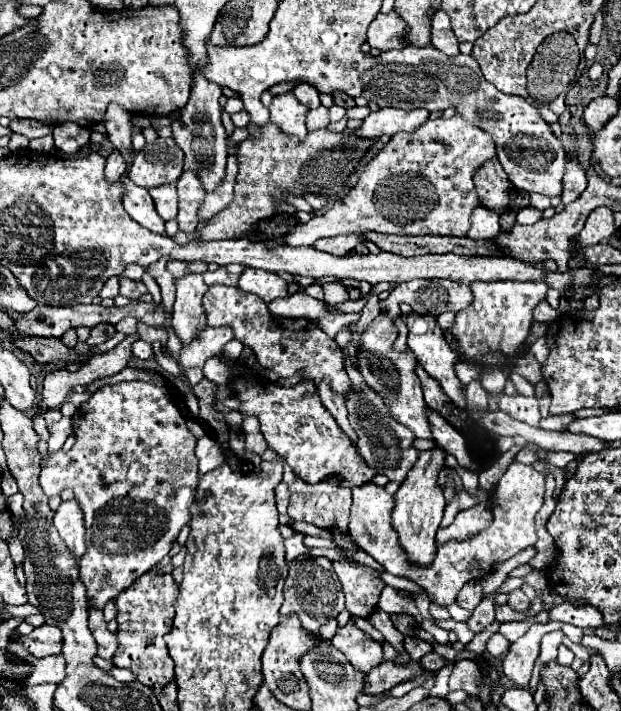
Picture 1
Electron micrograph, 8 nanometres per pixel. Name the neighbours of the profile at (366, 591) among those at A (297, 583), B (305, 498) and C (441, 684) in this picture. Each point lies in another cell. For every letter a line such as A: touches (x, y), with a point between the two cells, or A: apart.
A: touches (339, 583)
B: touches (337, 526)
C: apart

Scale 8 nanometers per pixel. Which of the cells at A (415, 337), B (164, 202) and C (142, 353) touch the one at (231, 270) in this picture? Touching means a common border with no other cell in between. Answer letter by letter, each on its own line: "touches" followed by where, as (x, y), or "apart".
A: apart
B: apart
C: apart

